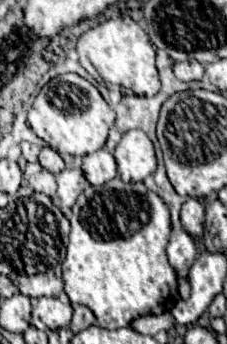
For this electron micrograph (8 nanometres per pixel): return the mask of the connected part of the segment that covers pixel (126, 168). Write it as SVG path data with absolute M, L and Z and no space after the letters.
M132 129L122 135L122 141L114 149L118 175L124 183L144 181L156 169L154 145L144 131Z

